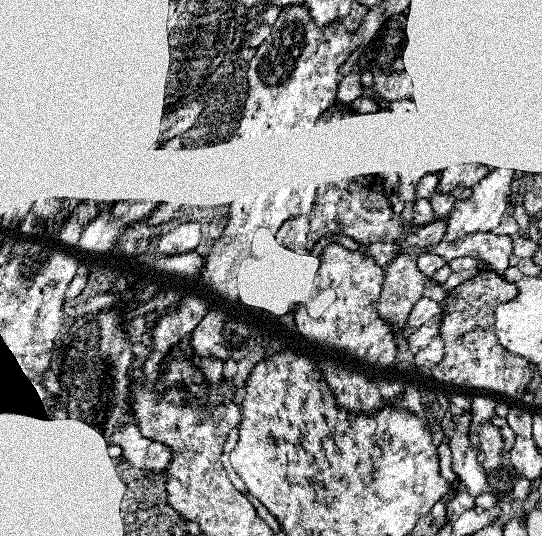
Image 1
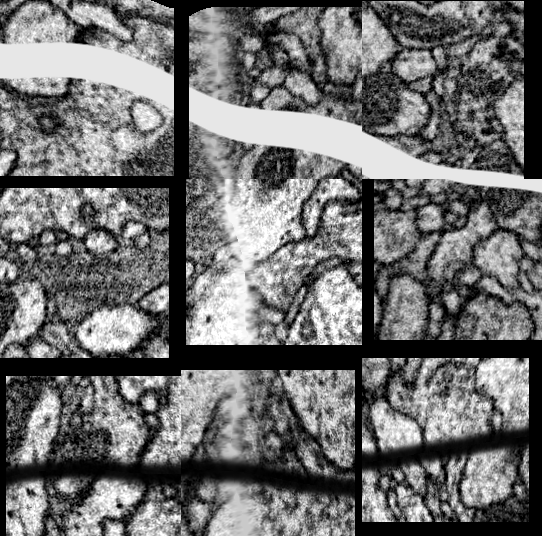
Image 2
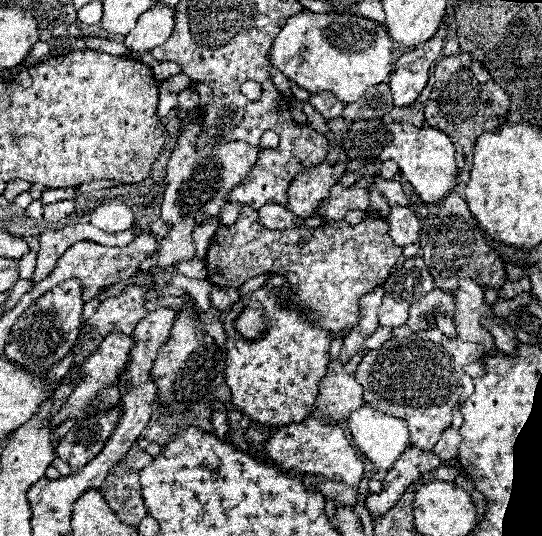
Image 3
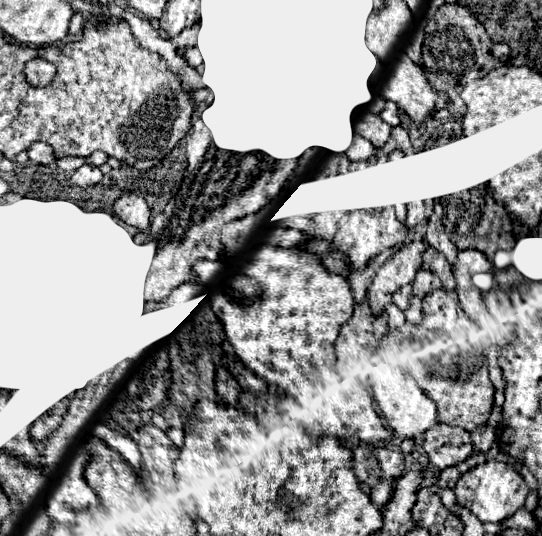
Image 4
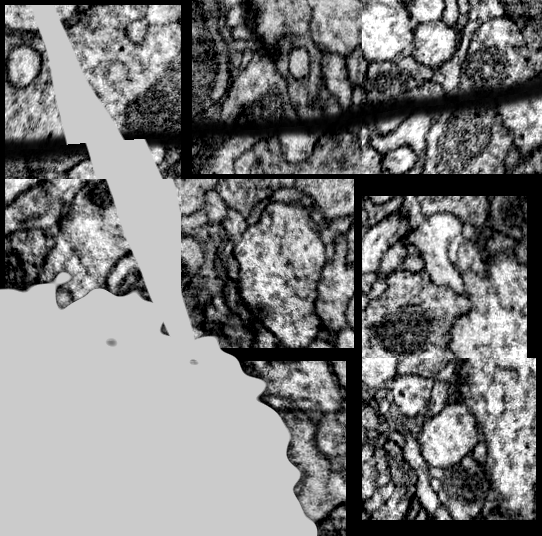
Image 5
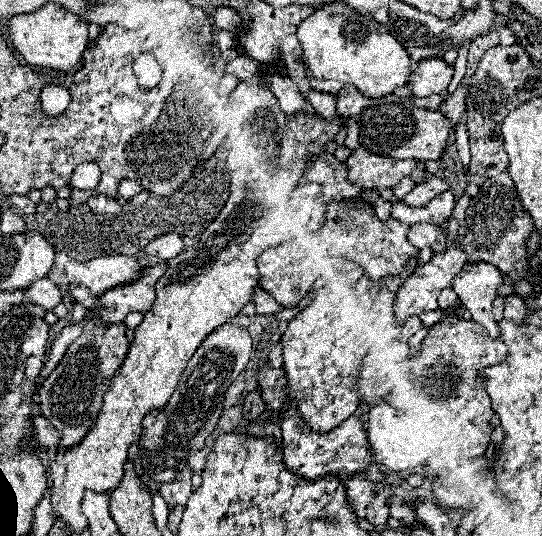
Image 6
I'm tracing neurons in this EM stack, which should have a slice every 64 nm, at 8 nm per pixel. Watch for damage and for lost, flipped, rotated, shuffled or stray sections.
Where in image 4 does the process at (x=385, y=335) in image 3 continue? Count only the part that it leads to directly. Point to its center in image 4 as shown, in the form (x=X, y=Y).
(x=396, y=317)

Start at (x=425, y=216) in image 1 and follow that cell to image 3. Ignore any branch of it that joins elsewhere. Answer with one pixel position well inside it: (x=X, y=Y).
(x=405, y=229)

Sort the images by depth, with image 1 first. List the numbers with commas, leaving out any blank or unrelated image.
1, 2, 6, 5, 4, 3

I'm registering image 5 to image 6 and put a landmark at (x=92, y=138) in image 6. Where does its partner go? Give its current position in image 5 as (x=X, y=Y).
(x=47, y=120)

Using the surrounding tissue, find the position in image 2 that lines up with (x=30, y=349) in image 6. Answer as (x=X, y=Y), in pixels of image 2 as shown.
(x=38, y=425)

